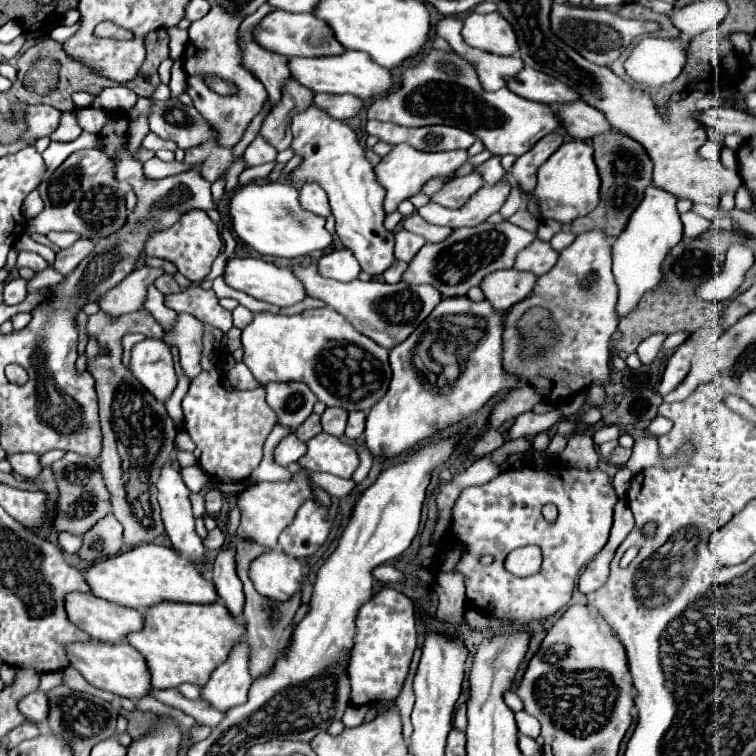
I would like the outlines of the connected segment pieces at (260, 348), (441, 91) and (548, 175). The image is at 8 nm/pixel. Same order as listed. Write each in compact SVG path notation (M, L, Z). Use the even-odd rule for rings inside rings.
M329 306L323 308L311 308L301 314L285 316L285 314L273 314L273 312L259 312L253 314L251 326L247 326L241 334L243 342L243 362L255 380L261 386L267 386L269 382L303 382L311 388L311 392L327 406L337 406L347 412L351 410L369 410L375 402L383 398L383 394L389 388L391 382L391 366L389 366L389 350L375 344L371 338L357 332L347 320L331 310Z
M425 50L413 64L409 64L401 72L399 88L385 96L379 96L367 108L367 118L409 128L431 124L457 126L477 136L489 152L499 156L521 156L529 152L537 140L541 140L545 134L553 132L559 126L559 118L555 118L555 112L545 104L525 100L507 88L501 88L497 92L485 92L479 86L473 64L459 54L445 50ZM439 60L453 62L461 70L461 76L451 78L437 70L435 62Z
M571 140L565 142L555 154L551 154L551 158L537 170L537 184L533 188L533 196L537 198L541 220L555 220L563 226L569 226L575 218L587 216L591 210L595 210L595 206L599 204L599 174L593 162L591 146L585 140Z

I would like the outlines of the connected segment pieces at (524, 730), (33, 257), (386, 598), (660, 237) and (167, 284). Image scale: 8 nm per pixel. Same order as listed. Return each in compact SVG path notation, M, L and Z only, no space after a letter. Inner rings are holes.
M523 710L517 712L515 714L515 722L517 722L517 728L519 728L521 734L531 736L531 738L539 736L539 722L533 716L529 716L527 712L523 712Z
M25 250L25 252L19 252L15 268L23 268L23 266L27 266L27 268L31 268L35 272L41 272L41 270L47 268L47 262L37 252L27 252Z
M383 588L369 602L365 602L357 616L357 636L355 650L349 662L351 678L351 704L375 704L381 700L395 700L409 676L413 652L417 648L415 630L415 610L413 602L393 590Z
M649 186L645 190L641 204L631 214L625 230L619 234L619 238L615 238L615 242L613 242L613 276L615 276L615 284L619 288L619 300L615 306L617 318L625 318L631 310L635 310L635 306L639 304L643 294L647 290L653 290L661 282L661 278L663 278L661 264L663 264L665 256L669 254L669 250L673 246L677 246L679 240L683 238L683 224L681 224L675 202L677 200L671 194L667 194L665 190Z
M166 273L161 275L159 280L155 280L155 286L157 286L157 288L163 292L163 294L179 294L179 292L181 292L179 284L175 282L175 278Z

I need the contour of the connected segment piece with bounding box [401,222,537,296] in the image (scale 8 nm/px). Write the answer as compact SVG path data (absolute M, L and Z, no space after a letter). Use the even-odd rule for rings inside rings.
M483 222L473 228L459 228L439 244L425 244L419 254L409 264L403 274L403 282L407 284L431 284L443 296L465 296L471 286L479 286L479 282L495 270L513 268L515 256L527 248L537 236L529 230L523 230L511 222L489 224Z

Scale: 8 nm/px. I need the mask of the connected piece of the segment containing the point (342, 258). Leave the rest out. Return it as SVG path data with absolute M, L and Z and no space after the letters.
M335 250L319 260L319 274L339 282L351 282L359 276L359 272L361 266L351 250Z

